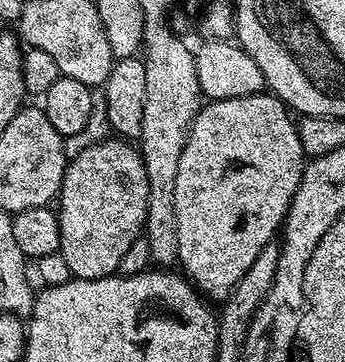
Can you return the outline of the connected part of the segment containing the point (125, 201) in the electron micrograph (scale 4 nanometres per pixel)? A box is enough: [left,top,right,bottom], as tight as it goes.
[57,139,149,281]

